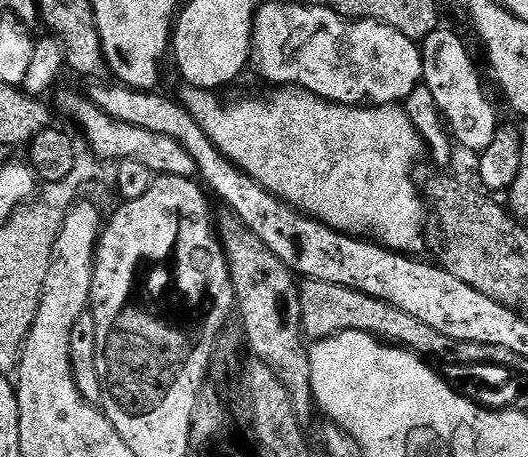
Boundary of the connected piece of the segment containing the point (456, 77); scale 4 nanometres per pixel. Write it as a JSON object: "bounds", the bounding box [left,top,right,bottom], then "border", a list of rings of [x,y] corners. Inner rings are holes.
{"bounds":[422,27,499,155],"border":[[[446,27],[434,30],[422,40],[423,83],[435,97],[443,119],[452,138],[472,154],[478,155],[487,149],[499,128],[497,111],[487,98],[481,75],[462,39]]]}

